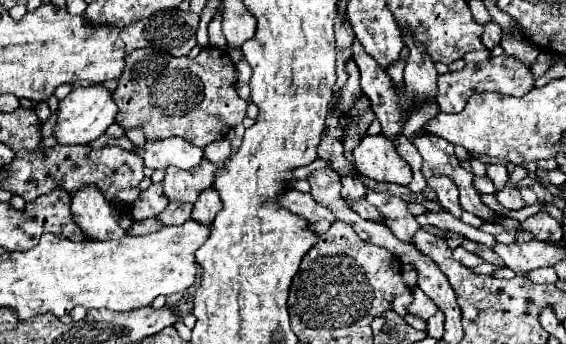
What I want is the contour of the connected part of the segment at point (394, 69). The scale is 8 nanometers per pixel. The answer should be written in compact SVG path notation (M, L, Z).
M397 60L397 62L391 62L389 64L389 68L387 68L387 74L391 76L391 80L397 84L397 86L401 86L403 84L403 68L405 68L405 60Z

